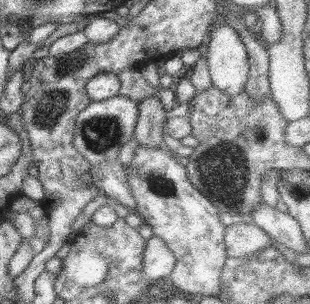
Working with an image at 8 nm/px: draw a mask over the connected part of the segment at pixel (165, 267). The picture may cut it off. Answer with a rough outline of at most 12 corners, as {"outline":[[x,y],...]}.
{"outline":[[154,235],[146,241],[143,278],[169,277],[175,254]]}

